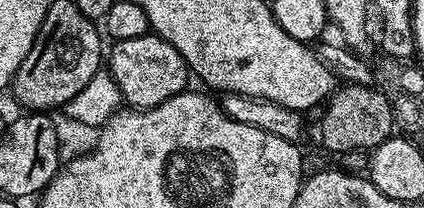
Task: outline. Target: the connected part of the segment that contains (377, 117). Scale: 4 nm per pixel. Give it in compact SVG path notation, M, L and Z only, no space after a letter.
M360 84L340 86L326 100L322 111L323 124L319 127L319 135L323 138L324 145L331 151L370 152L392 138L397 127L391 102L375 85L370 87L362 87Z

